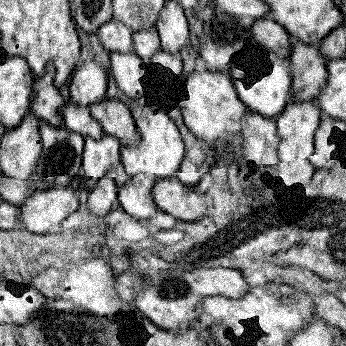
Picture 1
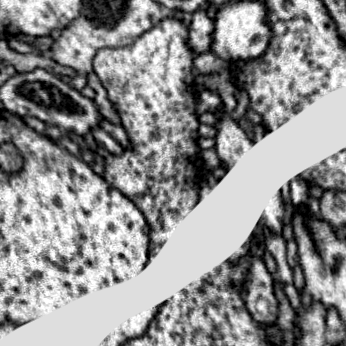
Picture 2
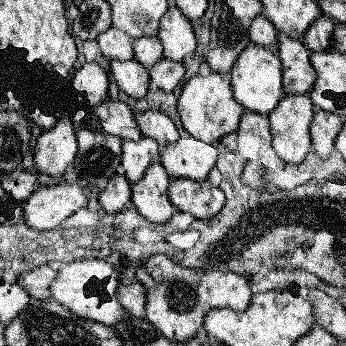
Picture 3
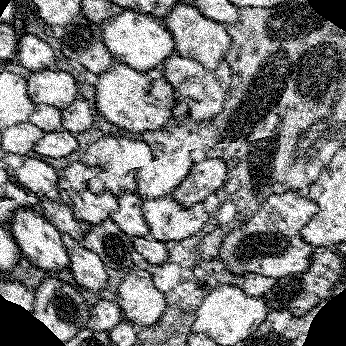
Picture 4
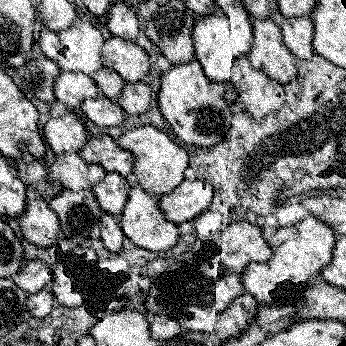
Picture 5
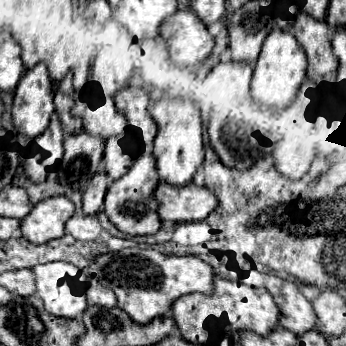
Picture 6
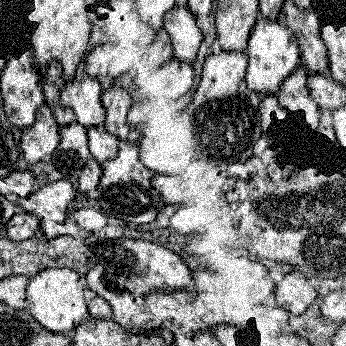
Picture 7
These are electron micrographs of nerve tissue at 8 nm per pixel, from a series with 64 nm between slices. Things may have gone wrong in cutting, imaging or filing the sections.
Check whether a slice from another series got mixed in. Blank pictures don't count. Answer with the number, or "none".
2

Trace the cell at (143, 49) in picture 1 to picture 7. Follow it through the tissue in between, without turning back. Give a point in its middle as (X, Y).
(160, 51)

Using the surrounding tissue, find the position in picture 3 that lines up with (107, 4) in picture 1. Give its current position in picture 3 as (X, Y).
(105, 12)

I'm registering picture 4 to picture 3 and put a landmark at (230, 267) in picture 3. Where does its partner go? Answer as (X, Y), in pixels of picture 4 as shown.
(277, 192)

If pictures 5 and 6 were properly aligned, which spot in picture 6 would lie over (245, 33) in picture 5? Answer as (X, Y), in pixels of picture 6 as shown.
(290, 90)

